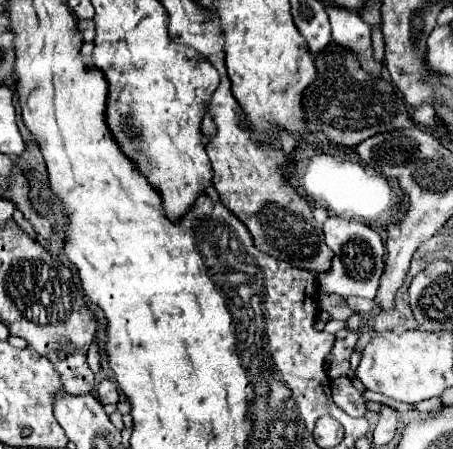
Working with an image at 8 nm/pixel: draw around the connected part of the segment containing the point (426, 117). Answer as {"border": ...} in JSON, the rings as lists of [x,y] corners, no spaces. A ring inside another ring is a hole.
{"border":[[[424,102],[420,108],[416,108],[416,112],[412,114],[412,118],[420,124],[426,124],[426,126],[432,126],[432,118],[436,118],[436,110],[434,110],[434,104],[430,102]]]}

